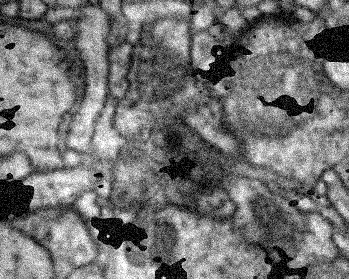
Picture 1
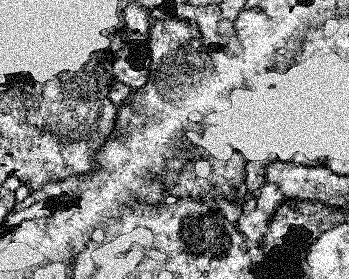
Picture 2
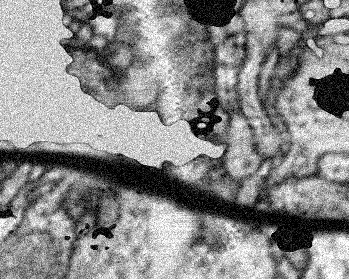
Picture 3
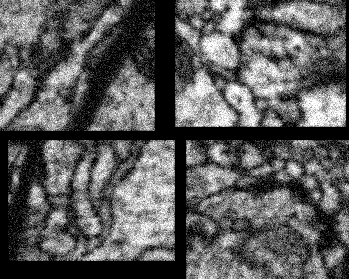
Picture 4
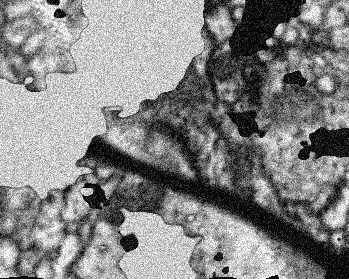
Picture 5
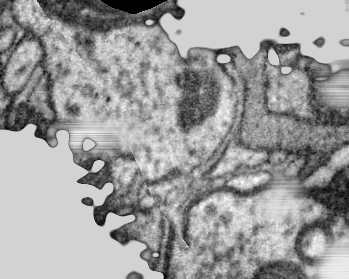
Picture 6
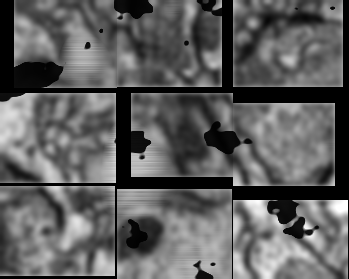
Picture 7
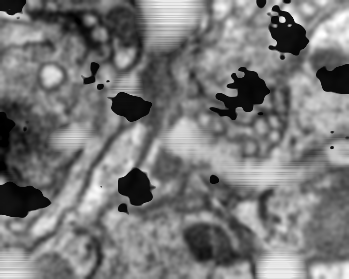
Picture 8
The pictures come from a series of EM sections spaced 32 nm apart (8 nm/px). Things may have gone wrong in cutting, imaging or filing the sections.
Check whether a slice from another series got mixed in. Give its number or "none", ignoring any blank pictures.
6

